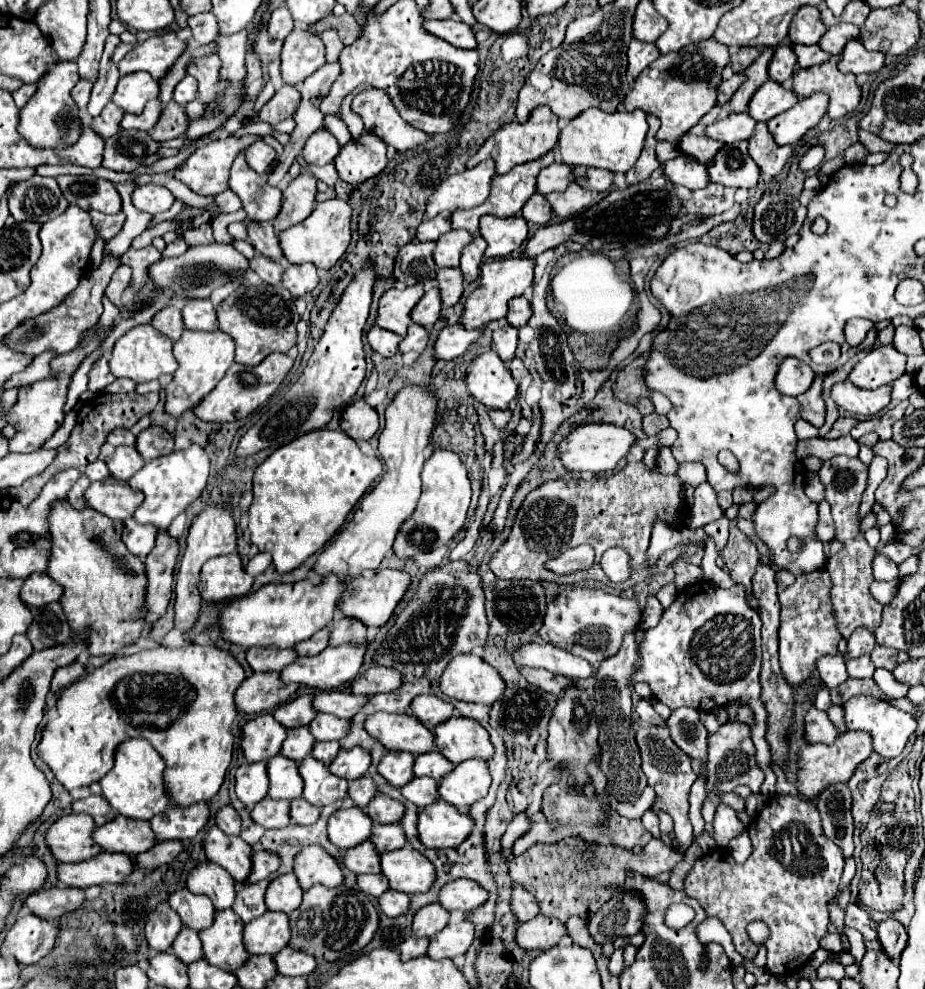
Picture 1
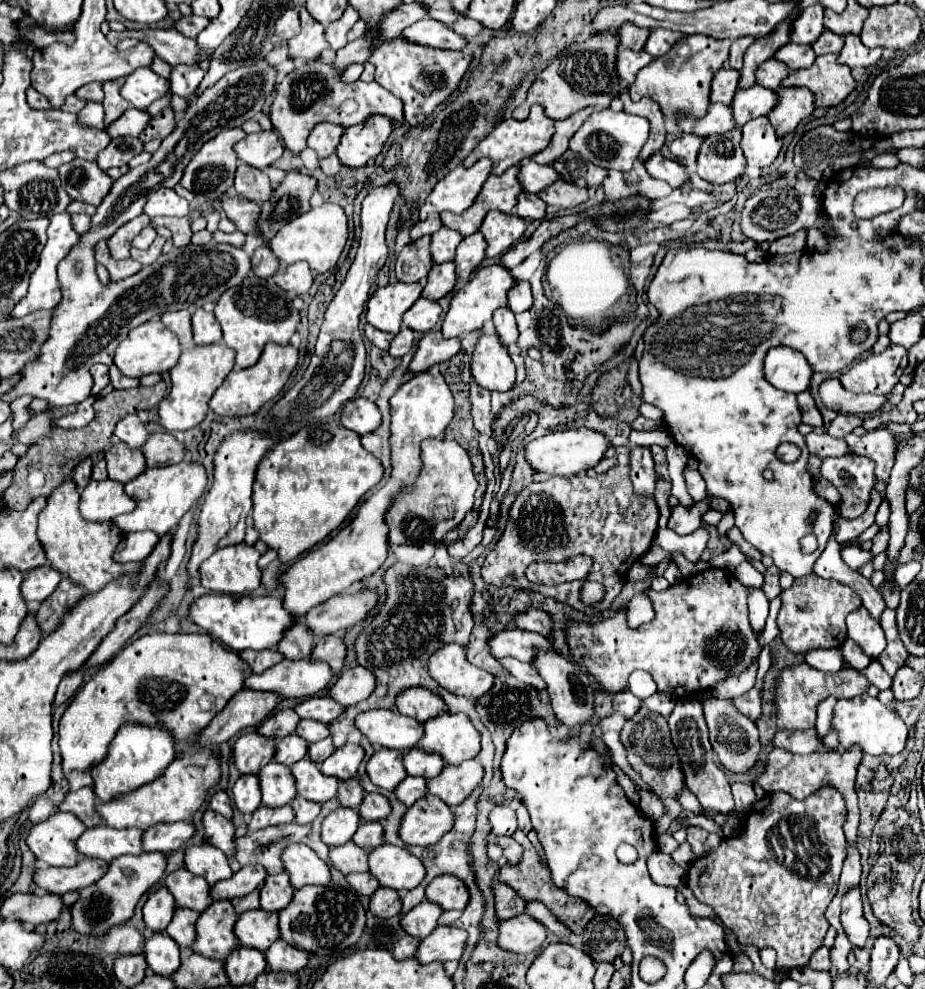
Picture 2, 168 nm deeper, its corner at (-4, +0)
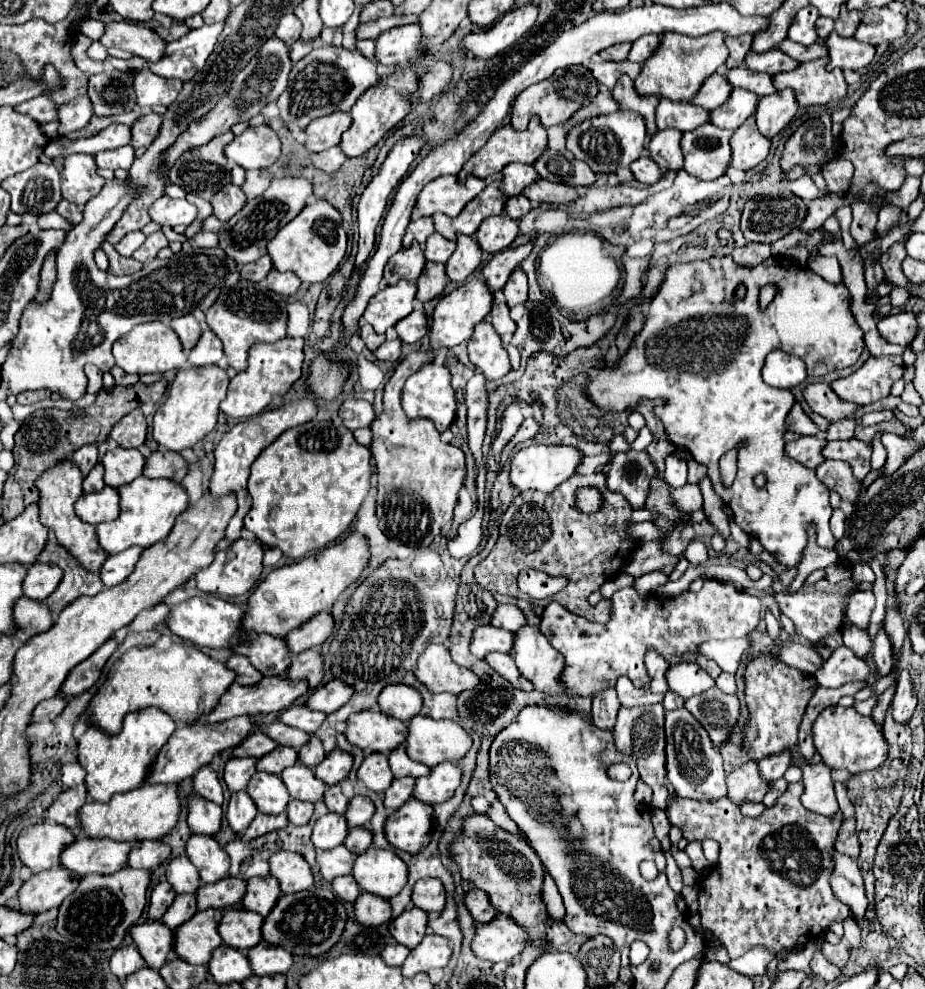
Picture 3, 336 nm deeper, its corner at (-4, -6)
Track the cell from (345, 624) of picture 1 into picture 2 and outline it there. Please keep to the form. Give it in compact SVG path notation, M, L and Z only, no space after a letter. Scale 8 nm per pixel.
M319 635L315 649L311 653L311 659L327 661L333 669L333 673L339 673L343 669L347 657L347 645L341 635Z

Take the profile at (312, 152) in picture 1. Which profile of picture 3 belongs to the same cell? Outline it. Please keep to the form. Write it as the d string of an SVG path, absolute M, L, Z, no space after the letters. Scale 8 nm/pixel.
M329 113L329 117L317 117L317 121L311 121L305 129L305 147L309 151L325 151L339 145L341 135L349 129L351 121L349 113Z

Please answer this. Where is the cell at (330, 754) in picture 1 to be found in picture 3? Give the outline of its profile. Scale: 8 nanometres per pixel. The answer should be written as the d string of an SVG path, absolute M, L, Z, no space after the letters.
M313 735L305 747L299 749L299 763L307 765L307 767L317 767L321 761L325 759L325 751L323 751L323 745L321 741Z

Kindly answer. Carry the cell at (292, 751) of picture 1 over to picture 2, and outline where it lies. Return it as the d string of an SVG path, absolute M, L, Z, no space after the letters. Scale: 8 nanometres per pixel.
M287 735L285 739L281 739L277 743L277 751L275 751L275 761L283 763L287 767L291 767L293 763L301 761L307 755L307 741L301 739L299 735Z

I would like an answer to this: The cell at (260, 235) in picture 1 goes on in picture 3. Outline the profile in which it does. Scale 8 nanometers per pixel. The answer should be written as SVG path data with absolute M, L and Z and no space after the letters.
M229 183L229 185L225 185L225 189L219 189L215 193L215 197L211 199L213 215L221 221L227 221L229 217L233 217L245 205L245 201L247 199L245 199L243 191L237 185Z

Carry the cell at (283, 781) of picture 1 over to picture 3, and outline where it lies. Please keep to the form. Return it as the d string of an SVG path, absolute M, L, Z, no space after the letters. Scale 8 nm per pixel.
M253 773L247 785L247 795L253 799L257 809L265 815L283 813L287 809L287 803L291 801L279 775L271 775L271 773Z

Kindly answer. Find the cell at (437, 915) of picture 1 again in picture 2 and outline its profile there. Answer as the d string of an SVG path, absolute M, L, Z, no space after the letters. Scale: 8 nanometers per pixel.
M423 901L417 907L413 907L407 915L403 915L401 925L409 935L425 939L439 925L437 921L439 921L441 913L443 913L443 909L437 907L437 903Z

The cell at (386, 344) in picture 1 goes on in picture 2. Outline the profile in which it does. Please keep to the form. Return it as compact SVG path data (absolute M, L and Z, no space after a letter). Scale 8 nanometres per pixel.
M365 325L365 337L367 337L373 345L377 345L379 349L383 349L383 351L389 349L389 343L391 343L391 339L393 339L393 335L389 335L389 333L385 333L385 331L379 331L379 329L371 327L371 325Z

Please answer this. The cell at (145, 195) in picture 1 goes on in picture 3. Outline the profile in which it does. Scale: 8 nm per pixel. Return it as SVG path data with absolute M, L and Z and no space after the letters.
M163 195L151 205L149 215L159 225L191 225L197 219L197 207L187 199L171 199Z

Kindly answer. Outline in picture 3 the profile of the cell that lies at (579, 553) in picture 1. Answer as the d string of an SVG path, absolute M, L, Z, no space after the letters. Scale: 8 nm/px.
M527 569L519 577L519 589L533 599L553 597L555 593L565 589L565 583L567 583L565 577L551 577L541 571L535 571L535 569Z

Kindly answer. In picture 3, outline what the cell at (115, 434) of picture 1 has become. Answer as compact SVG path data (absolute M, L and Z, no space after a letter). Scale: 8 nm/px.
M141 409L127 413L117 425L113 425L109 437L117 441L119 447L141 447L147 437L147 421Z

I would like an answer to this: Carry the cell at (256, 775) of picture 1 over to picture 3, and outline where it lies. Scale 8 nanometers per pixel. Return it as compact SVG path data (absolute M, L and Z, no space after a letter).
M237 791L231 795L227 805L227 821L233 833L243 833L249 827L249 821L257 815L257 807L245 791Z

